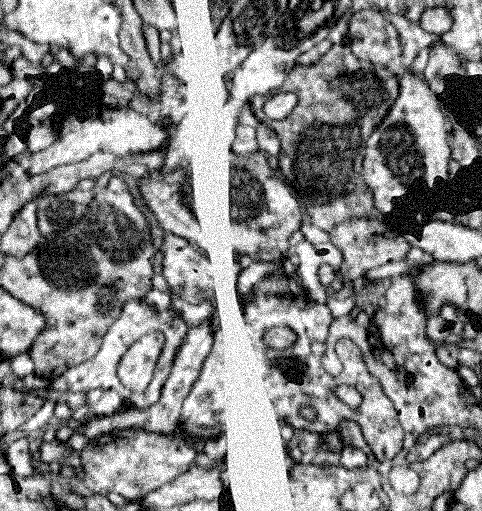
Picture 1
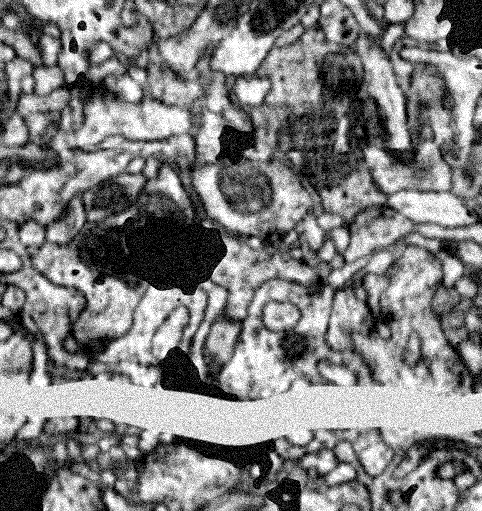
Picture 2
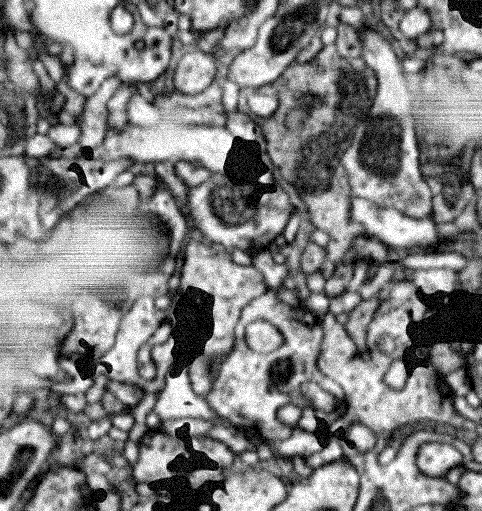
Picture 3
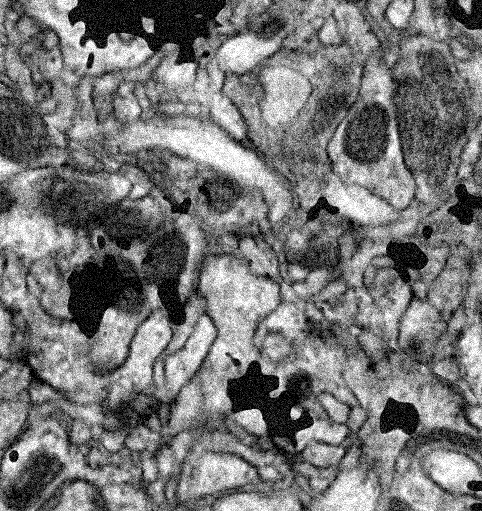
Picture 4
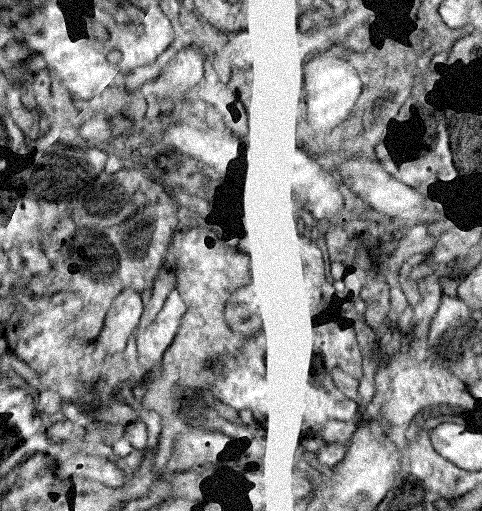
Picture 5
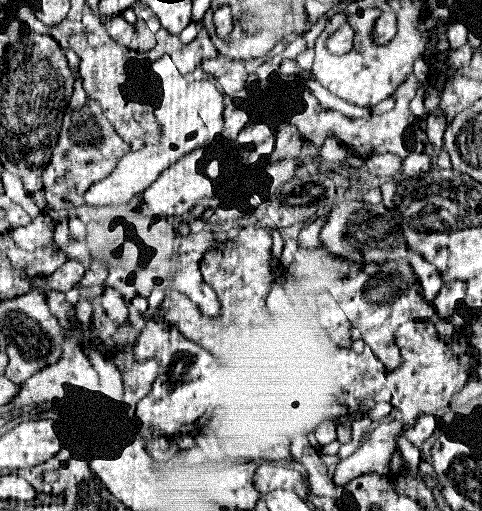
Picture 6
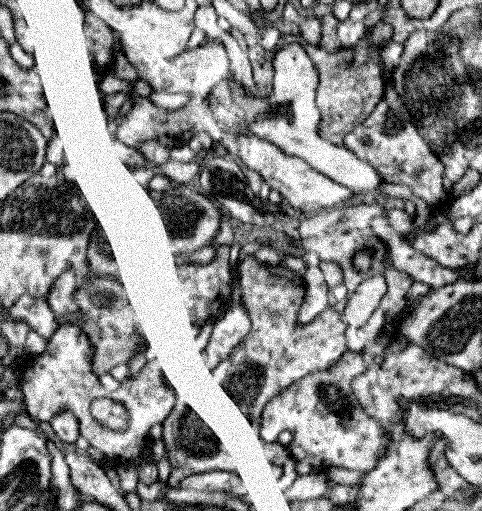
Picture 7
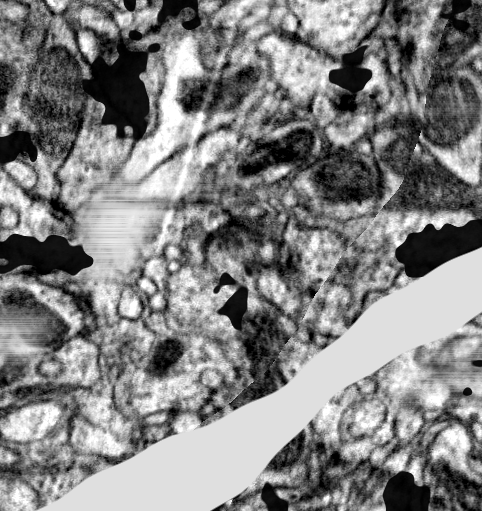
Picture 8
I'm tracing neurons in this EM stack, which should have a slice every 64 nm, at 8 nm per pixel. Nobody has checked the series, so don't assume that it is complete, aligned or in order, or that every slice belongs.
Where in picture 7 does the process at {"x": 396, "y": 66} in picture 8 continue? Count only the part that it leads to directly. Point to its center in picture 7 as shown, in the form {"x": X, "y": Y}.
{"x": 57, "y": 149}

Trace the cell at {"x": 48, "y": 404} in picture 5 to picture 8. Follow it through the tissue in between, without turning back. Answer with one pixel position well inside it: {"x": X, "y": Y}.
{"x": 408, "y": 421}

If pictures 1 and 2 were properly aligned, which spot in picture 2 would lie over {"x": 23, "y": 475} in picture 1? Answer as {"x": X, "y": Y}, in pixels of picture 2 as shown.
{"x": 75, "y": 481}

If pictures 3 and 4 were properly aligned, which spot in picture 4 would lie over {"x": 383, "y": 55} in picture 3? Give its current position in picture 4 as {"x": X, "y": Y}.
{"x": 368, "y": 44}

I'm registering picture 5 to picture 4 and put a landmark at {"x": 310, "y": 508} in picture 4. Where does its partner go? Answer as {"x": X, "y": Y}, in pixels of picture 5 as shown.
{"x": 319, "y": 484}

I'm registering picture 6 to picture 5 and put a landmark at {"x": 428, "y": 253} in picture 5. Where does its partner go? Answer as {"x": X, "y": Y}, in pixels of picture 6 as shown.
{"x": 63, "y": 249}

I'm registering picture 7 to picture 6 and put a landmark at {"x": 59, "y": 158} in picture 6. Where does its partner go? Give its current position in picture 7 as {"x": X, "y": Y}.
{"x": 421, "y": 149}

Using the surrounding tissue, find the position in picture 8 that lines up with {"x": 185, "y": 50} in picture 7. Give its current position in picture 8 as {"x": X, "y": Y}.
{"x": 307, "y": 40}

